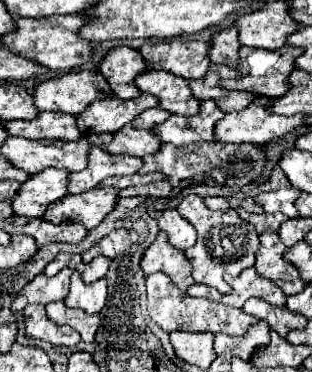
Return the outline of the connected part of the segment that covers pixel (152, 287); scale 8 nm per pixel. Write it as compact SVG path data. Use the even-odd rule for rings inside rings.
M153 273L147 277L147 309L149 309L149 317L167 333L173 333L173 331L207 333L209 331L209 333L227 333L227 335L243 337L247 329L257 323L257 319L249 317L241 309L235 309L223 303L213 303L209 299L189 297L187 293L179 291L163 273Z

